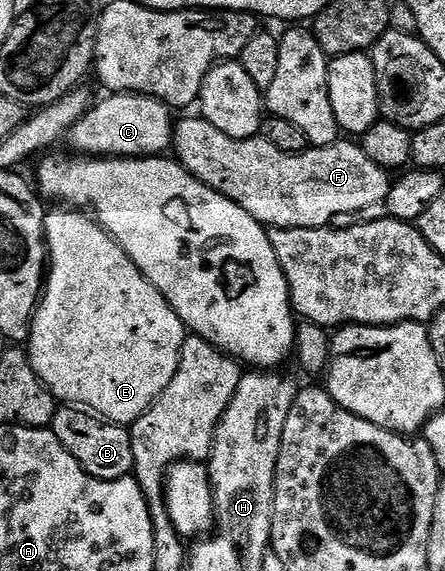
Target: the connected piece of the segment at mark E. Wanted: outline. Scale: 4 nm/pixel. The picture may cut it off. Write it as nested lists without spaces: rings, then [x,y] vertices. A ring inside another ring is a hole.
[[[78,208],[56,209],[60,210],[51,209],[46,215],[48,273],[44,279],[42,297],[38,300],[38,310],[34,314],[30,329],[28,343],[30,363],[36,376],[40,376],[40,380],[48,387],[59,403],[73,404],[92,410],[95,414],[100,414],[108,419],[109,422],[132,424],[156,401],[160,392],[164,392],[164,388],[168,388],[168,384],[172,384],[172,376],[176,376],[176,368],[180,364],[182,346],[186,343],[188,331],[183,326],[180,316],[176,316],[176,312],[168,304],[168,300],[164,300],[161,292],[144,277],[140,268],[136,268],[134,261],[124,252],[124,248],[120,248],[120,244],[97,220]]]

